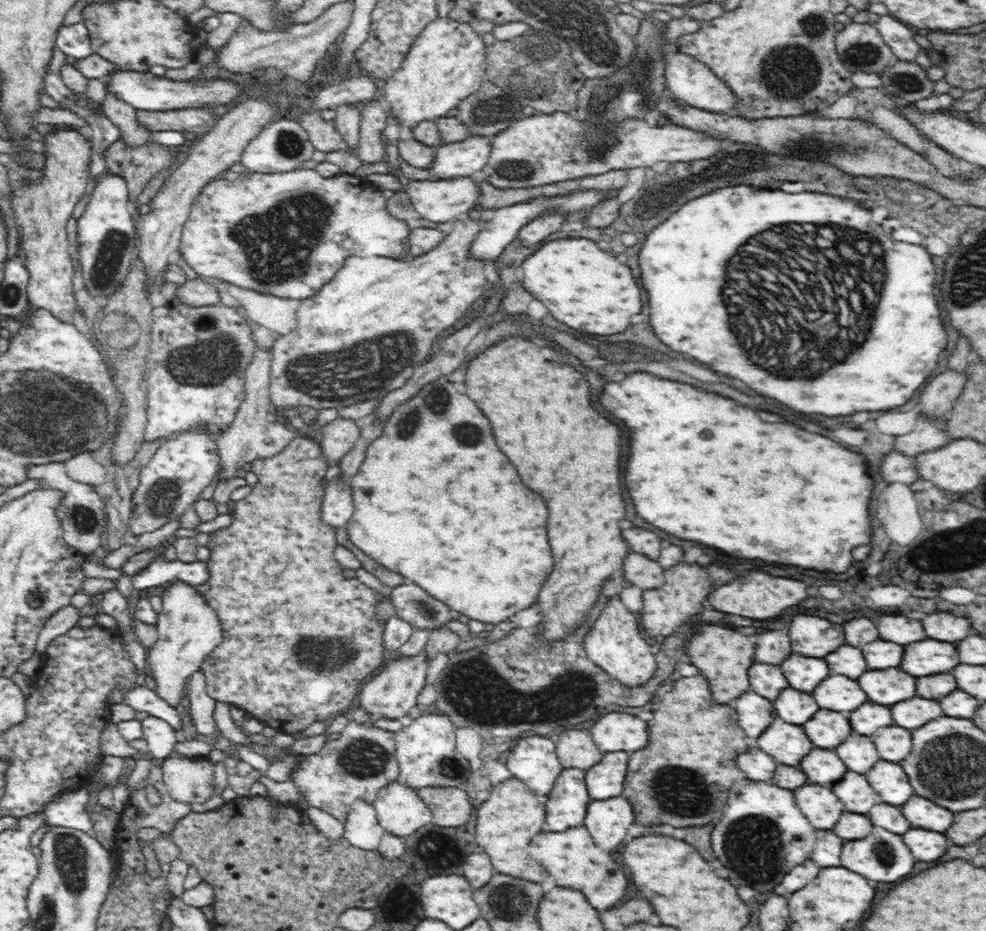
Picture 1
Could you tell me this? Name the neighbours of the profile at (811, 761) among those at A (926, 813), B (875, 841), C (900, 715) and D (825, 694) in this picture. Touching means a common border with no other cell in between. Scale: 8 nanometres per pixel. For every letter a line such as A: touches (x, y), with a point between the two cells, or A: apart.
A: apart
B: apart
C: apart
D: apart

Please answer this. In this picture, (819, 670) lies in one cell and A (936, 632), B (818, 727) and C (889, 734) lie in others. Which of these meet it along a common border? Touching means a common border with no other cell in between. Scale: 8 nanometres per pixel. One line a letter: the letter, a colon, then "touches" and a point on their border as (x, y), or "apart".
A: apart
B: apart
C: apart

